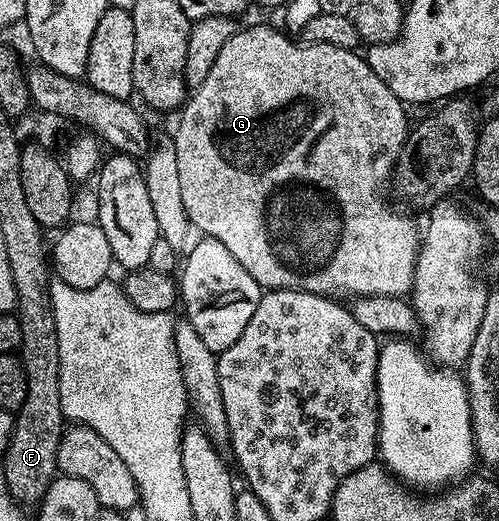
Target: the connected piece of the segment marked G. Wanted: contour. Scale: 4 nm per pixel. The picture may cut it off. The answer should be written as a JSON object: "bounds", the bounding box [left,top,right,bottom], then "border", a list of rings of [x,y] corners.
{"bounds":[173,24,421,298],"border":[[[255,24],[252,28],[240,27],[233,34],[233,38],[229,38],[229,42],[225,42],[225,46],[221,46],[221,54],[217,54],[217,58],[213,61],[213,67],[209,70],[205,82],[201,82],[201,86],[194,88],[190,95],[188,95],[181,111],[178,113],[178,116],[180,115],[179,125],[176,126],[175,132],[173,131],[175,149],[177,150],[177,170],[181,181],[181,202],[185,202],[185,214],[191,222],[192,229],[203,236],[217,238],[217,242],[221,242],[229,250],[229,254],[233,254],[233,258],[237,258],[237,262],[241,262],[241,266],[245,266],[245,270],[249,270],[249,274],[253,274],[253,278],[259,284],[260,289],[263,290],[284,288],[285,290],[312,292],[318,296],[329,296],[332,298],[356,298],[375,295],[406,297],[411,291],[411,283],[415,274],[415,258],[419,255],[421,232],[418,227],[415,229],[414,222],[405,213],[398,212],[387,201],[387,192],[389,196],[389,185],[393,180],[395,164],[399,160],[403,144],[407,141],[409,123],[407,124],[406,111],[408,112],[408,109],[403,101],[397,98],[397,94],[393,94],[393,90],[389,90],[389,86],[385,86],[385,82],[381,82],[381,78],[377,78],[377,74],[373,74],[373,70],[368,66],[366,59],[358,51],[308,42],[294,44],[285,33],[278,32],[277,29],[270,28],[267,24]]]}

